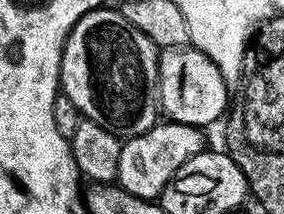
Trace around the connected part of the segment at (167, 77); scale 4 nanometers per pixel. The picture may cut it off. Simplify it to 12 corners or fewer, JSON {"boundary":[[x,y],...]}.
{"boundary":[[196,46],[159,50],[164,119],[207,128],[229,83]]}

